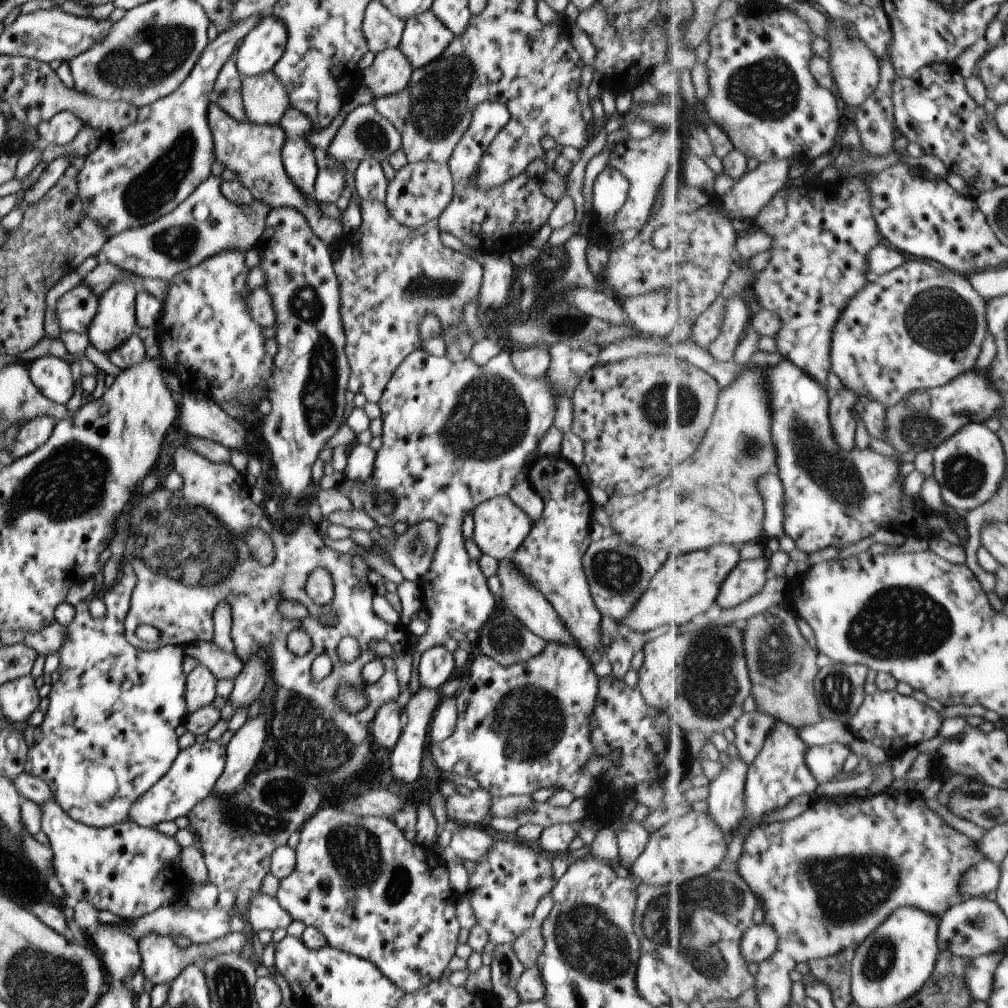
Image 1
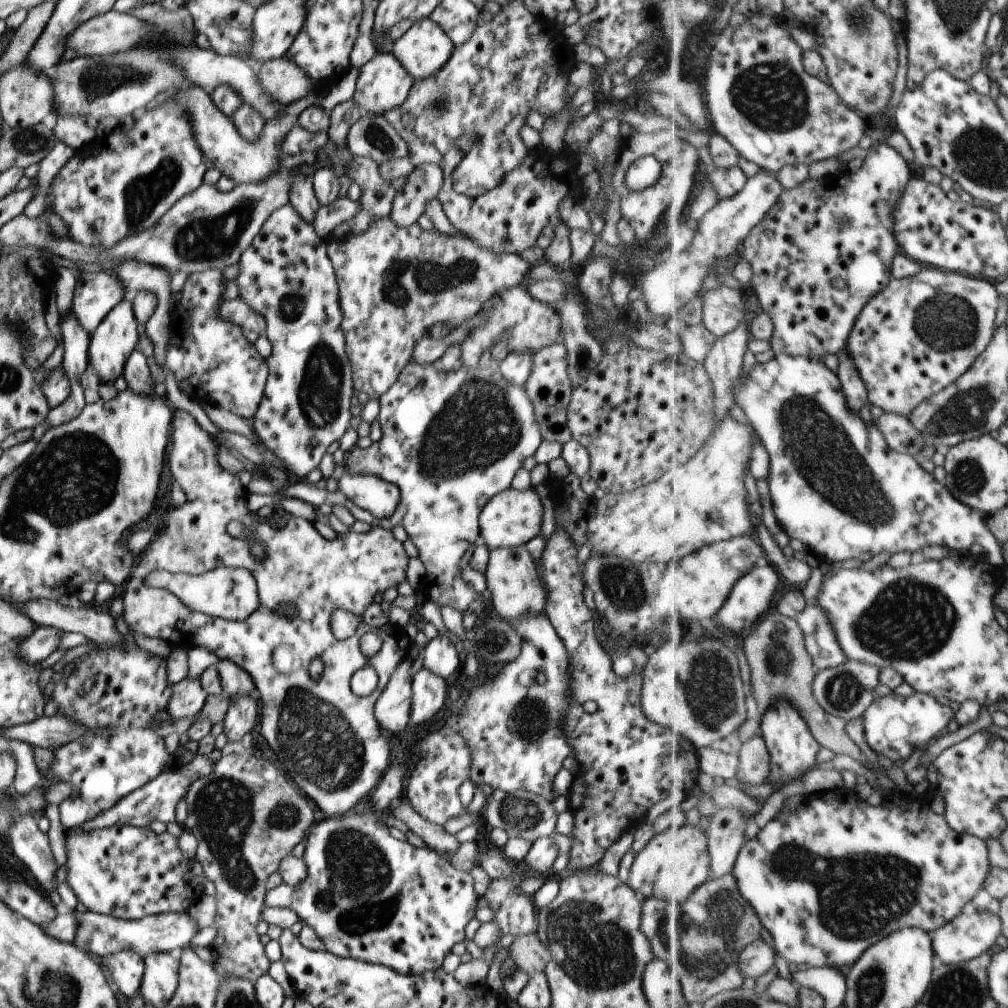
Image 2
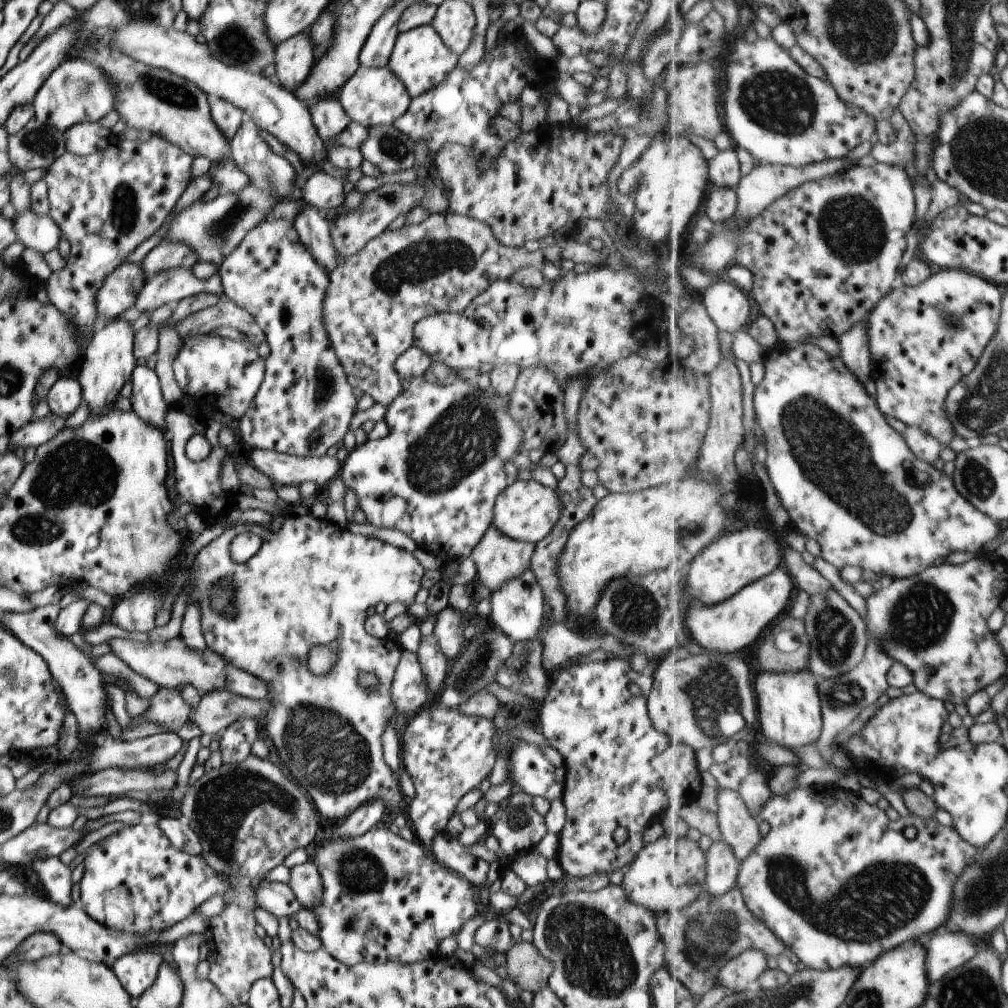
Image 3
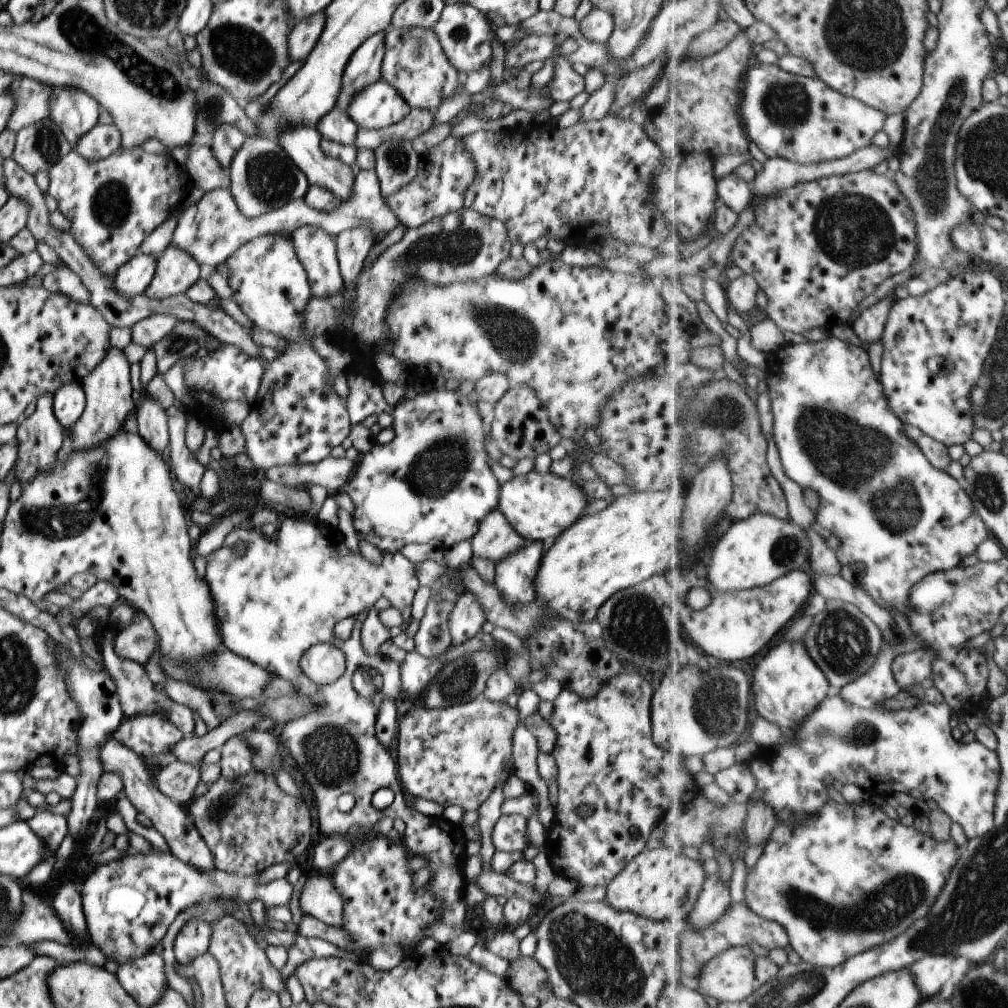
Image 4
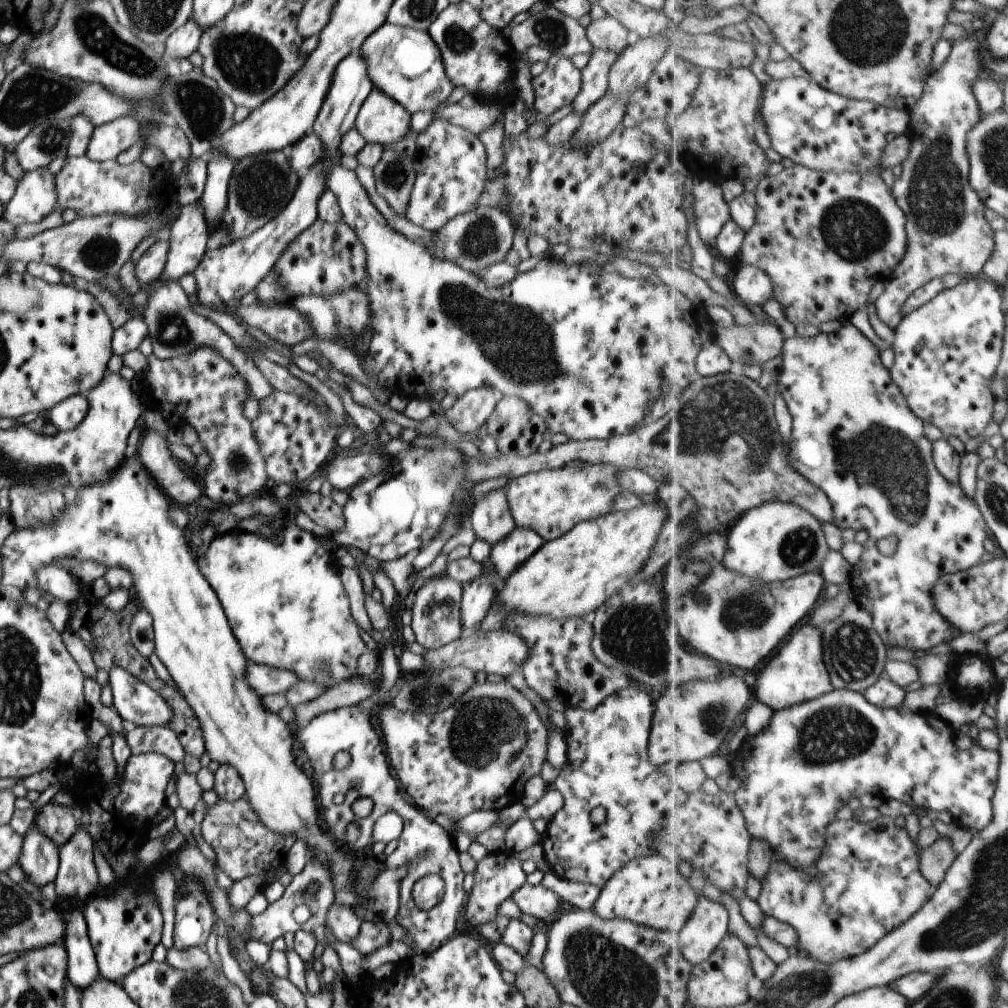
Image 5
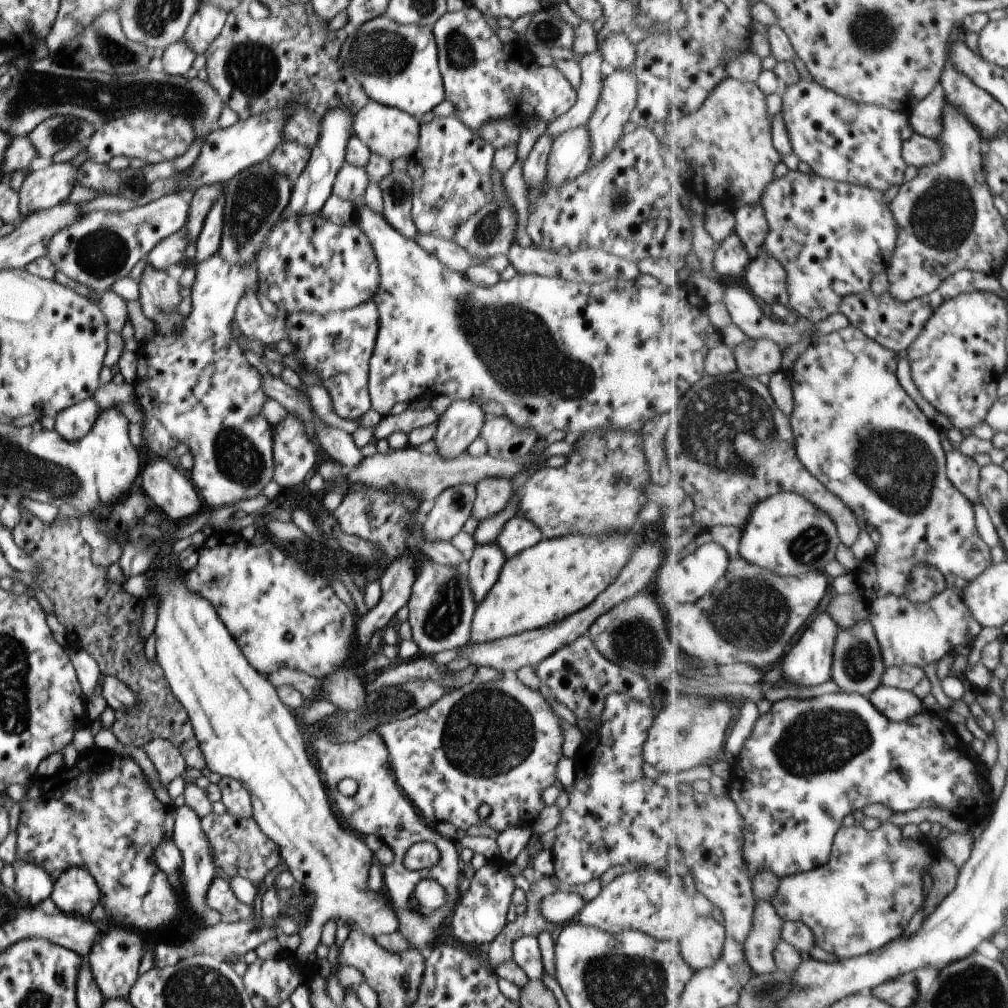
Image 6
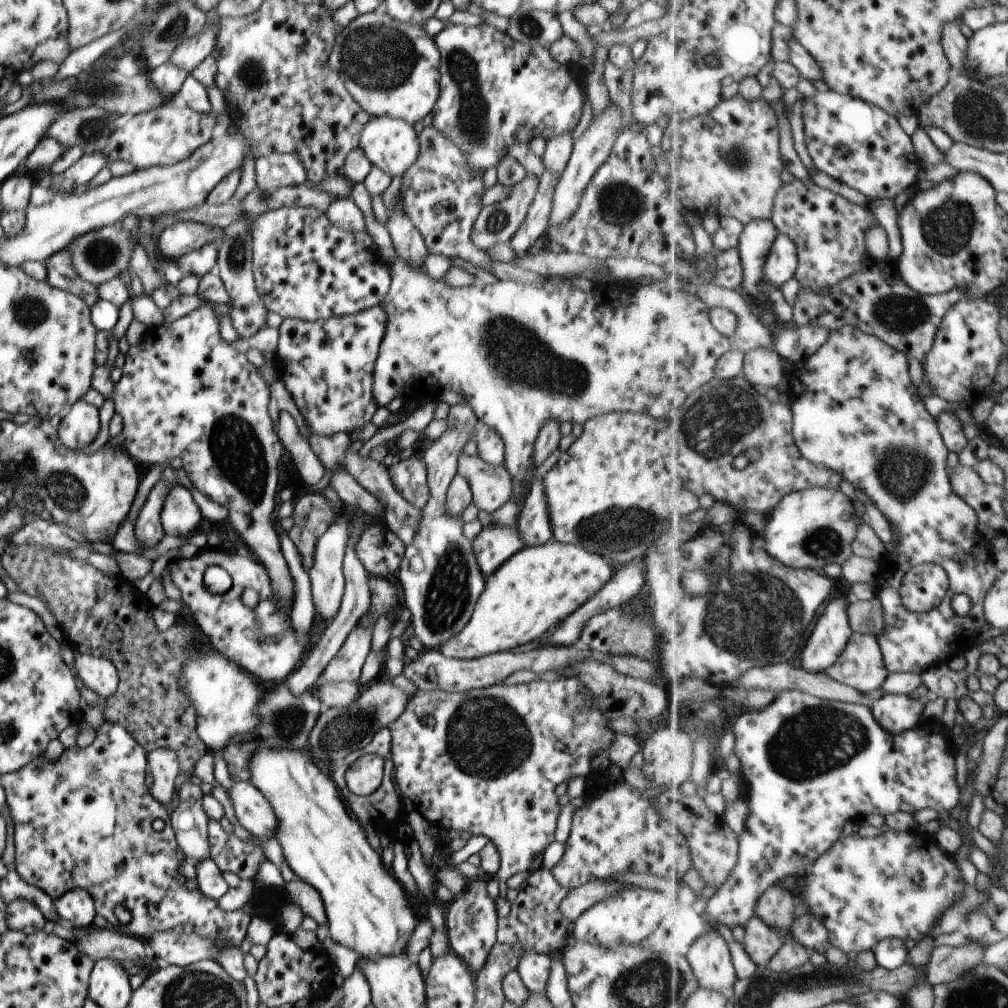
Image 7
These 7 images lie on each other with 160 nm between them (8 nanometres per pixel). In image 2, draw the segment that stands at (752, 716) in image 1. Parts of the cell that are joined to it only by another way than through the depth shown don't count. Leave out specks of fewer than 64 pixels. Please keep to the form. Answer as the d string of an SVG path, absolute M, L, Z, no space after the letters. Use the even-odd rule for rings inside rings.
M753 736L743 743L739 756L740 764L736 778L747 786L766 784L771 774L771 756L762 736Z

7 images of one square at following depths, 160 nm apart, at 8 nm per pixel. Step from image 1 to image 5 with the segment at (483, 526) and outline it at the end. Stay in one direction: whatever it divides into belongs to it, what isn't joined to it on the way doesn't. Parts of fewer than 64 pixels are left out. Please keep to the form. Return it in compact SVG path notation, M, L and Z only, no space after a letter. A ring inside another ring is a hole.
M583 463L581 468L565 465L556 469L541 469L509 480L505 488L506 501L517 527L530 528L543 541L550 541L565 534L577 523L602 517L611 511L613 501L623 490L616 481L618 470L610 464Z

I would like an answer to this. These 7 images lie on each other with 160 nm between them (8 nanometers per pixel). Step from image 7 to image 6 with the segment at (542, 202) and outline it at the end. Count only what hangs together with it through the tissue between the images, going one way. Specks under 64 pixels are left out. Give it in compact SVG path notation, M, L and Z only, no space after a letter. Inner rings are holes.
M586 124L562 132L552 140L548 154L545 178L549 187L566 185L588 166L590 141Z

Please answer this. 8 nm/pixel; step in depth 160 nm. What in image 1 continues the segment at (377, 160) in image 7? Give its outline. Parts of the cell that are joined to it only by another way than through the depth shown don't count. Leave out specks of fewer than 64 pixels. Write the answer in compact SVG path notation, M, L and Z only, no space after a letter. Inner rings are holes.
M397 47L385 49L375 53L372 64L361 70L360 86L371 92L373 100L387 97L409 84L412 69Z

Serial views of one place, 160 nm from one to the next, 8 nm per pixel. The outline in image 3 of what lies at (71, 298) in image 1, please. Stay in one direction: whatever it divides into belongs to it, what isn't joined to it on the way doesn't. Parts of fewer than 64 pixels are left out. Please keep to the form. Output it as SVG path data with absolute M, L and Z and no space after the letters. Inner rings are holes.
M124 262L117 265L101 283L95 297L96 316L115 318L134 305L136 296L144 285L141 265Z

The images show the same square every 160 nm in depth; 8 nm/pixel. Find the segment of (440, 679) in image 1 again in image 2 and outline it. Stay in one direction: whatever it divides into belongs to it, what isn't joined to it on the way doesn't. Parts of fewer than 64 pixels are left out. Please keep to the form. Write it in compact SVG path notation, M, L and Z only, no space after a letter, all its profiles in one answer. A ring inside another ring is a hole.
M442 635L431 638L423 648L422 655L421 668L429 670L444 681L450 682L462 665L454 644Z

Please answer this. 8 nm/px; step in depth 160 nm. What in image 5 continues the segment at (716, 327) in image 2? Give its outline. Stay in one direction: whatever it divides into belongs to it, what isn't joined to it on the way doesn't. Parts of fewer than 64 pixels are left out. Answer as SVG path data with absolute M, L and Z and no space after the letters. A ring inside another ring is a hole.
M743 265L730 283L731 291L739 295L749 306L763 306L775 298L775 285L771 276L753 265Z

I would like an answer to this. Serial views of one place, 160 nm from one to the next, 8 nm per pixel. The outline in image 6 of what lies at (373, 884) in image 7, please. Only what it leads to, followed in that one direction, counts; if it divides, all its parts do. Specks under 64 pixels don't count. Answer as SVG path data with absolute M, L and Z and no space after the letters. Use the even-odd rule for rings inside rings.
M168 566L165 571L155 572L153 580L158 596L158 611L153 630L154 658L172 695L187 713L206 767L210 772L236 780L246 788L252 808L251 818L261 832L278 846L280 858L299 888L313 898L309 920L297 933L300 942L293 955L303 961L312 962L315 947L320 942L321 927L329 919L336 922L337 927L345 926L345 930L359 931L371 938L397 932L398 920L386 894L382 890L371 891L367 887L367 870L372 865L371 858L374 855L359 836L343 830L333 816L325 788L319 780L319 772L307 758L302 734L299 733L293 712L283 706L276 688L266 677L249 666L210 602L198 594L190 593L185 588L182 576L177 578L175 568Z

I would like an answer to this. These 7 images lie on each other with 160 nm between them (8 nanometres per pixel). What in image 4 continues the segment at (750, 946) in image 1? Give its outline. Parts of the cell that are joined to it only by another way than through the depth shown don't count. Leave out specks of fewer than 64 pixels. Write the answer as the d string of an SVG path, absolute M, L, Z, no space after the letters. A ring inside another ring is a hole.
M733 947L728 951L722 952L709 962L706 962L700 973L694 987L705 997L722 1003L741 1002L749 998L756 990L756 956L753 950L748 947Z

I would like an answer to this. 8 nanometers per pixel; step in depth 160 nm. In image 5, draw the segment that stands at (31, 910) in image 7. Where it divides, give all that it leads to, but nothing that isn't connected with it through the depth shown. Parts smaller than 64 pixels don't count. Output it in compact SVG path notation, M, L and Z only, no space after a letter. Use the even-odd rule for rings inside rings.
M34 820L22 838L16 864L23 871L25 880L29 880L38 890L55 880L58 848L34 828Z

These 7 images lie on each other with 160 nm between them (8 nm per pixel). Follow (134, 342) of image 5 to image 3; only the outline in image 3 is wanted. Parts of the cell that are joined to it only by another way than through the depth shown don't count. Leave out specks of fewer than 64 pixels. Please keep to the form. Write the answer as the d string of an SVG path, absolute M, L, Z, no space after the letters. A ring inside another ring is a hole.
M225 295L221 296L217 304L204 308L202 311L188 314L184 319L172 323L169 320L160 324L159 331L173 329L181 340L207 335L218 326L229 326L235 328L244 335L245 340L257 346L265 341L264 332L257 326L253 317L245 312L240 306L231 302Z

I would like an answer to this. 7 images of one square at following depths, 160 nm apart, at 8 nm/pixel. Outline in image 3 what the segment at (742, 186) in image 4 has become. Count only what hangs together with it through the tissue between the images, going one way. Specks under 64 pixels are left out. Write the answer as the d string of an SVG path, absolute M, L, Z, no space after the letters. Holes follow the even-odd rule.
M733 148L718 152L709 160L710 177L717 187L727 187L735 189L742 181L741 162L739 156Z

